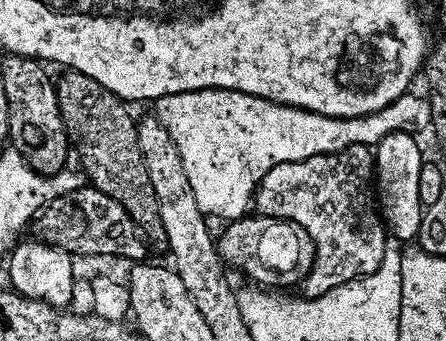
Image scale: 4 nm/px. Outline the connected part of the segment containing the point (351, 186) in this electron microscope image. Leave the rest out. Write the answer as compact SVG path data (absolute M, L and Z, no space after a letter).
M356 143L335 153L275 165L257 184L256 210L293 220L307 229L315 245L317 256L303 281L304 298L317 298L379 269L387 232L375 202L373 182L374 152L366 144Z

